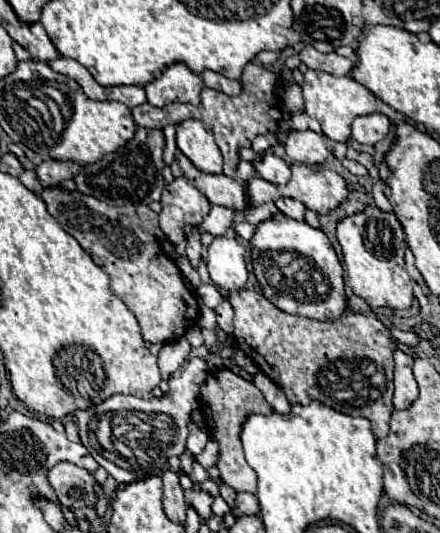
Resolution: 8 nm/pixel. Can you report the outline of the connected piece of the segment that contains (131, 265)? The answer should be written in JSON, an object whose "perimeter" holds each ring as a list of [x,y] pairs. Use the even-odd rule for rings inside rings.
{"perimeter":[[[45,188],[41,198],[47,204],[47,212],[61,228],[111,276],[113,294],[117,294],[137,318],[145,342],[159,344],[175,340],[195,324],[199,316],[195,292],[185,284],[175,262],[159,250],[161,246],[155,238],[159,216],[151,208],[139,204],[125,210],[125,206],[109,206],[93,196],[83,196],[65,188]],[[153,248],[157,248],[155,254]]]}

